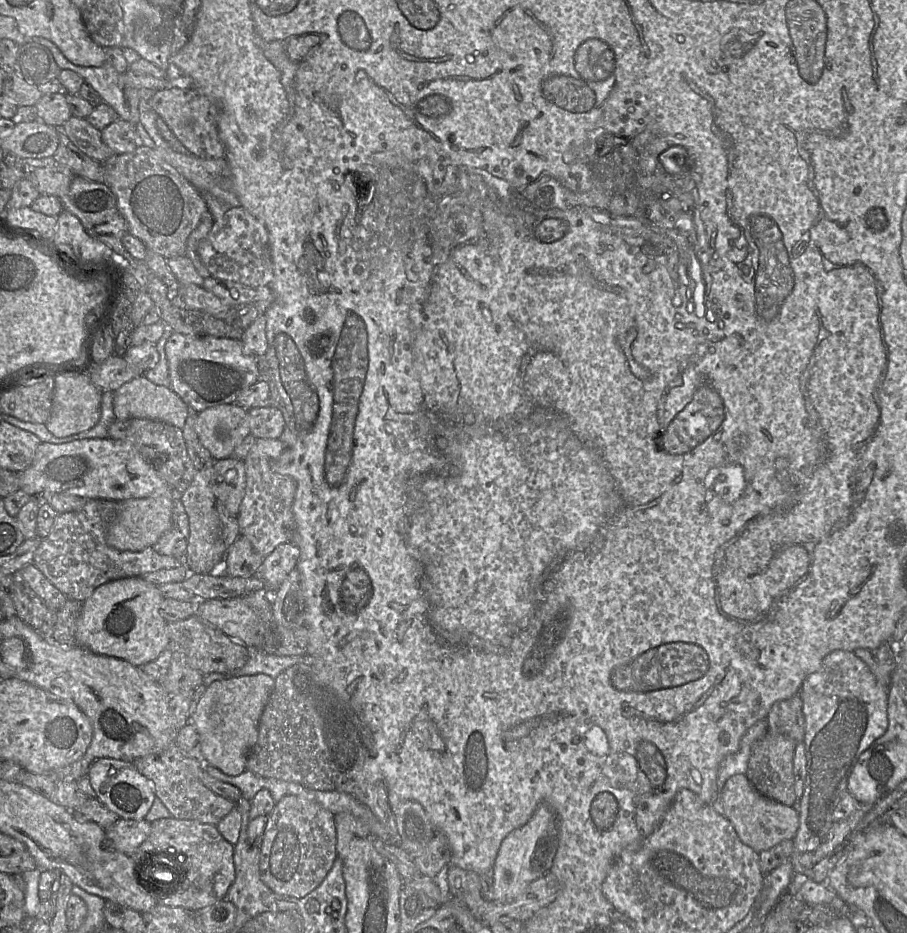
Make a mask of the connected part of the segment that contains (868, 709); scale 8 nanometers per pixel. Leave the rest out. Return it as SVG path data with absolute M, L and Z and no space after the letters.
M836 650L823 660L821 668L807 676L801 686L805 719L806 778L803 796L798 803L799 828L793 839L794 853L814 852L834 824L833 812L847 791L848 778L861 754L888 729L888 688L883 687L867 665L853 652Z

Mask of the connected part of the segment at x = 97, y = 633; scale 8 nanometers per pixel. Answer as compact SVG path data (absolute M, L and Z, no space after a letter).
M139 576L113 580L96 588L83 602L75 631L77 645L98 655L128 661L138 668L157 659L170 644L167 622L160 614L164 597L158 586Z

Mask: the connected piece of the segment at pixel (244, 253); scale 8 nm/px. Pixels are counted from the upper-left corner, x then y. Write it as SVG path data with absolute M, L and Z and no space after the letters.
M242 206L229 209L221 220L214 221L207 237L198 246L198 254L210 277L249 287L267 286L273 281L268 231Z

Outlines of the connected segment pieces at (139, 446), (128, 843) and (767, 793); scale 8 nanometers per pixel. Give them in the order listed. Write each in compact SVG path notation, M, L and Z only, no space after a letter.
M116 419L108 428L108 438L125 441L134 446L143 459L153 467L157 475L168 483L175 494L183 493L191 484L195 469L188 455L182 429L151 419Z
M120 819L105 830L105 850L132 855L149 836L151 823L145 819Z
M767 732L752 746L746 773L751 784L761 795L789 807L797 806L793 772L795 746L796 743L790 738L779 733Z

